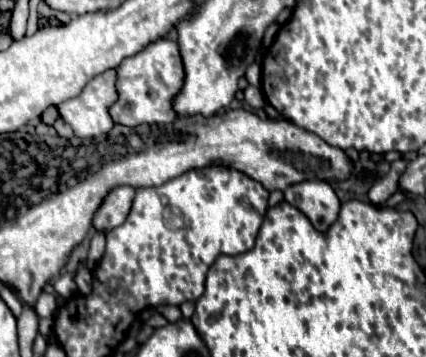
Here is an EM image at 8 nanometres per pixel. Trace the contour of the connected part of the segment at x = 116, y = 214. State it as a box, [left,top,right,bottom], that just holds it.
[93,186,135,234]

